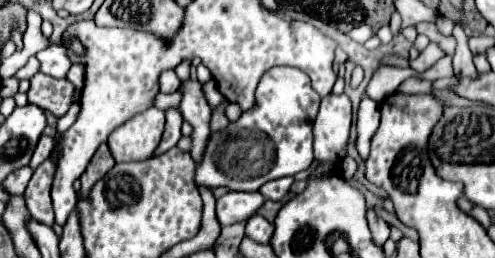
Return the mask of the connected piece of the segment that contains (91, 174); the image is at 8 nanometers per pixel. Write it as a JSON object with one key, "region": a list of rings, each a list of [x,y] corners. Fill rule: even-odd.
{"region":[[[108,146],[106,148],[98,148],[98,152],[90,160],[86,172],[80,176],[80,182],[82,182],[80,194],[86,196],[90,192],[90,188],[92,188],[92,184],[96,184],[112,166],[114,166],[114,158],[110,154],[110,148]]]}

